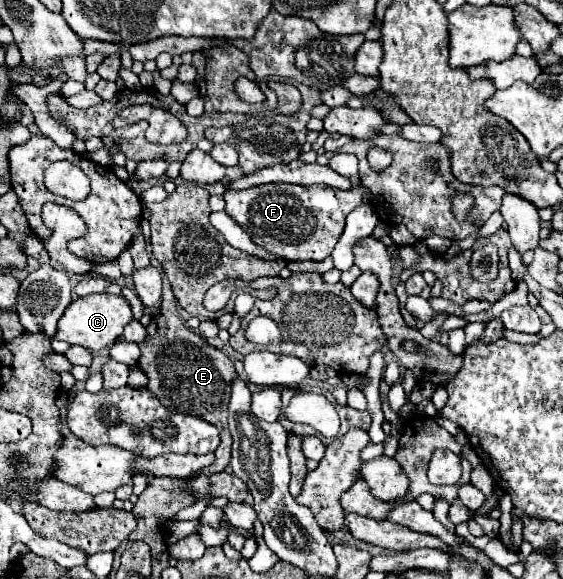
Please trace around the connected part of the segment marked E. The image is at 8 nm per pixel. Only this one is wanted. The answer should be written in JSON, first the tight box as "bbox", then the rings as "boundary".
{"bbox":[138,312,236,476],"boundary":[[[174,312],[158,314],[156,318],[152,318],[148,334],[150,334],[148,340],[140,342],[142,354],[138,360],[138,366],[148,376],[148,390],[154,392],[166,408],[198,416],[218,426],[222,442],[216,450],[216,460],[198,474],[210,476],[216,472],[224,472],[226,466],[230,464],[230,448],[232,448],[232,436],[228,430],[228,402],[232,384],[236,380],[232,360],[226,354],[222,354],[216,346],[210,346],[202,336],[186,328],[184,322]]]}

